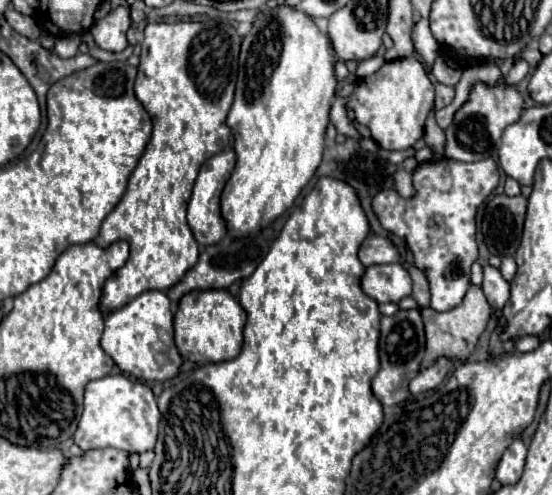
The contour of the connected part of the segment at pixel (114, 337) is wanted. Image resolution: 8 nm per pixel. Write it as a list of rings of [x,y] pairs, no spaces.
[[[146,291],[118,311],[106,315],[102,349],[128,375],[142,381],[168,381],[180,373],[182,355],[174,343],[172,301],[164,291]]]

